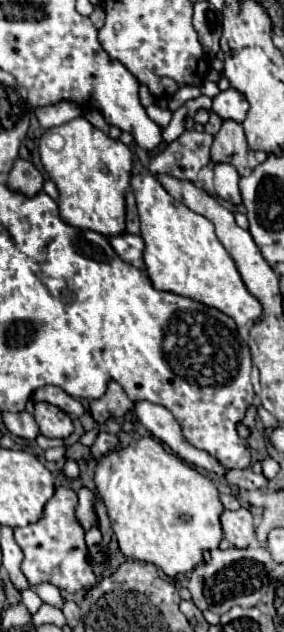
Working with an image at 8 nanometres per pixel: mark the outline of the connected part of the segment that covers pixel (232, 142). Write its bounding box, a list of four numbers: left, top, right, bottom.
[211,119,251,175]

